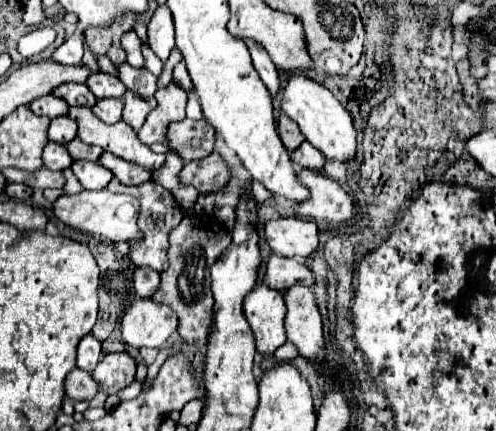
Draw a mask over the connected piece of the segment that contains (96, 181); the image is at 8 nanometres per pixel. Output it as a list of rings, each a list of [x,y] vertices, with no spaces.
[[[74,161],[72,171],[84,189],[104,189],[112,179],[112,173],[98,161]]]

